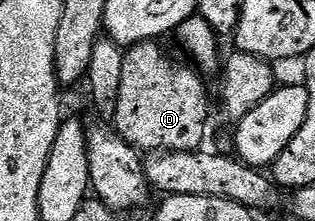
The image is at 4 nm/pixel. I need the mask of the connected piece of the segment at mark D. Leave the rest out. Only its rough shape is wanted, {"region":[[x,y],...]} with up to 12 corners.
{"region":[[158,40],[124,52],[113,128],[140,151],[196,152],[207,85]]}

